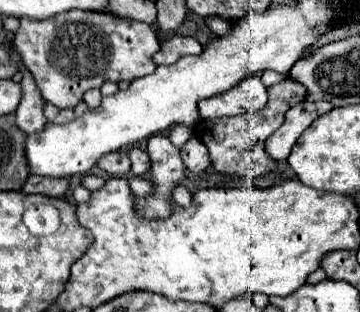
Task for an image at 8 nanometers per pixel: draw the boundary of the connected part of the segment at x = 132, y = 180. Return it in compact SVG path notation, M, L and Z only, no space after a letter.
M129 176L129 186L135 196L149 196L155 188L153 182L149 182L147 178L137 178L137 176Z

